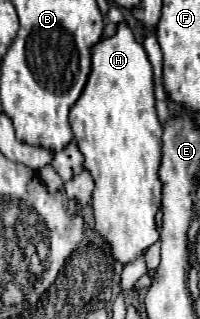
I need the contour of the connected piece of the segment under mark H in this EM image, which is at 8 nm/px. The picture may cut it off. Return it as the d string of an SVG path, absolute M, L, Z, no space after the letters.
M127 22L117 24L113 36L101 36L99 42L91 48L91 72L79 100L69 110L69 122L77 146L85 158L83 168L91 172L95 182L91 202L95 210L95 228L111 244L113 256L119 262L127 264L135 260L141 254L141 250L159 240L159 232L155 230L155 212L161 206L163 188L159 180L163 126L157 120L155 112L153 70L143 44L135 40L133 30L127 26Z

